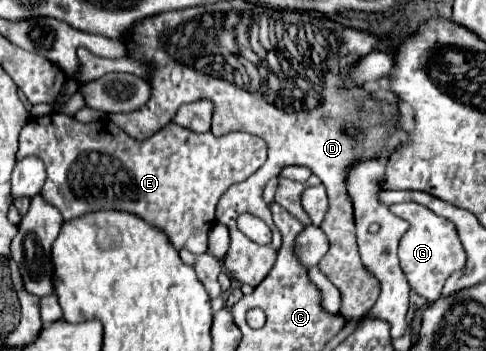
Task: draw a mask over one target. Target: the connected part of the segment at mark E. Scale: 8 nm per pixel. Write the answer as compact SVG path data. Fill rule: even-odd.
M55 112L41 118L31 118L29 124L25 124L25 128L21 130L17 160L23 160L27 156L37 156L43 160L47 168L43 198L61 212L65 222L75 220L87 212L123 210L165 232L175 250L187 248L193 254L203 254L207 250L207 234L215 222L213 216L217 200L231 184L245 180L267 160L267 146L259 136L245 132L233 132L215 138L209 132L193 134L177 124L167 124L151 138L139 142L127 136L109 120L77 124L77 120Z

